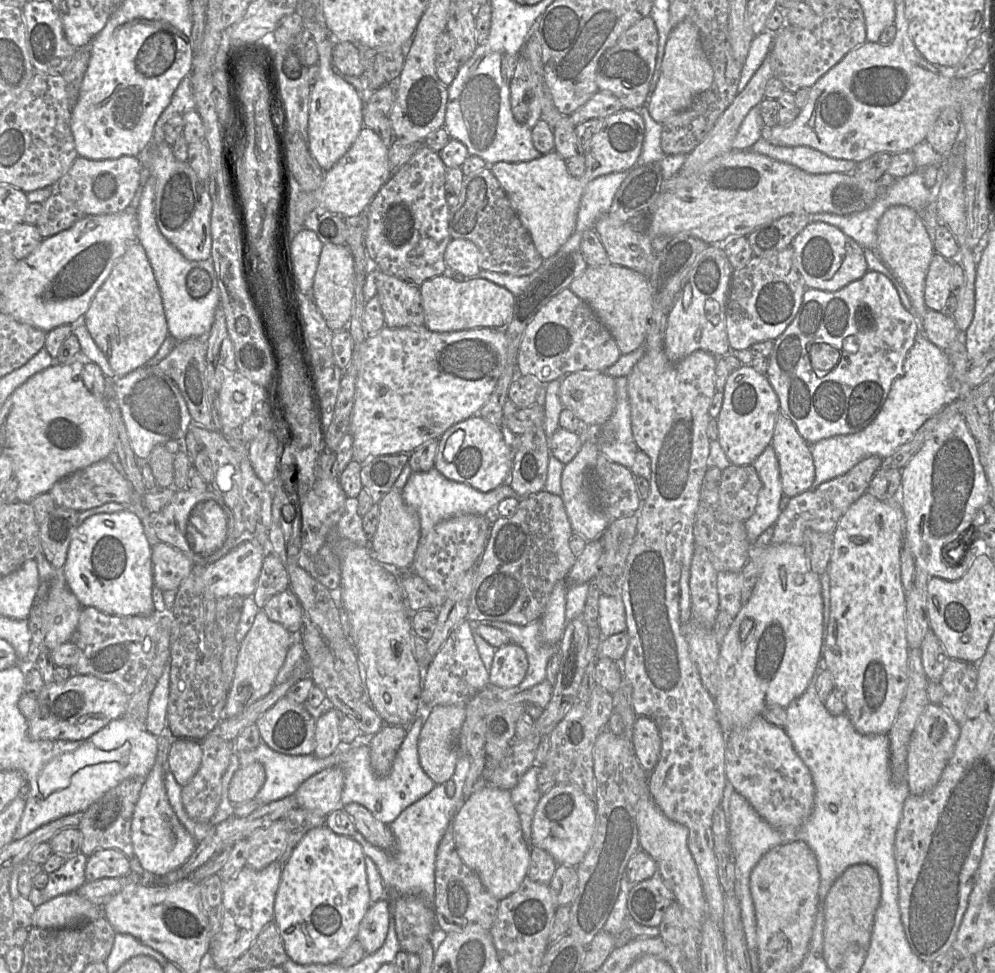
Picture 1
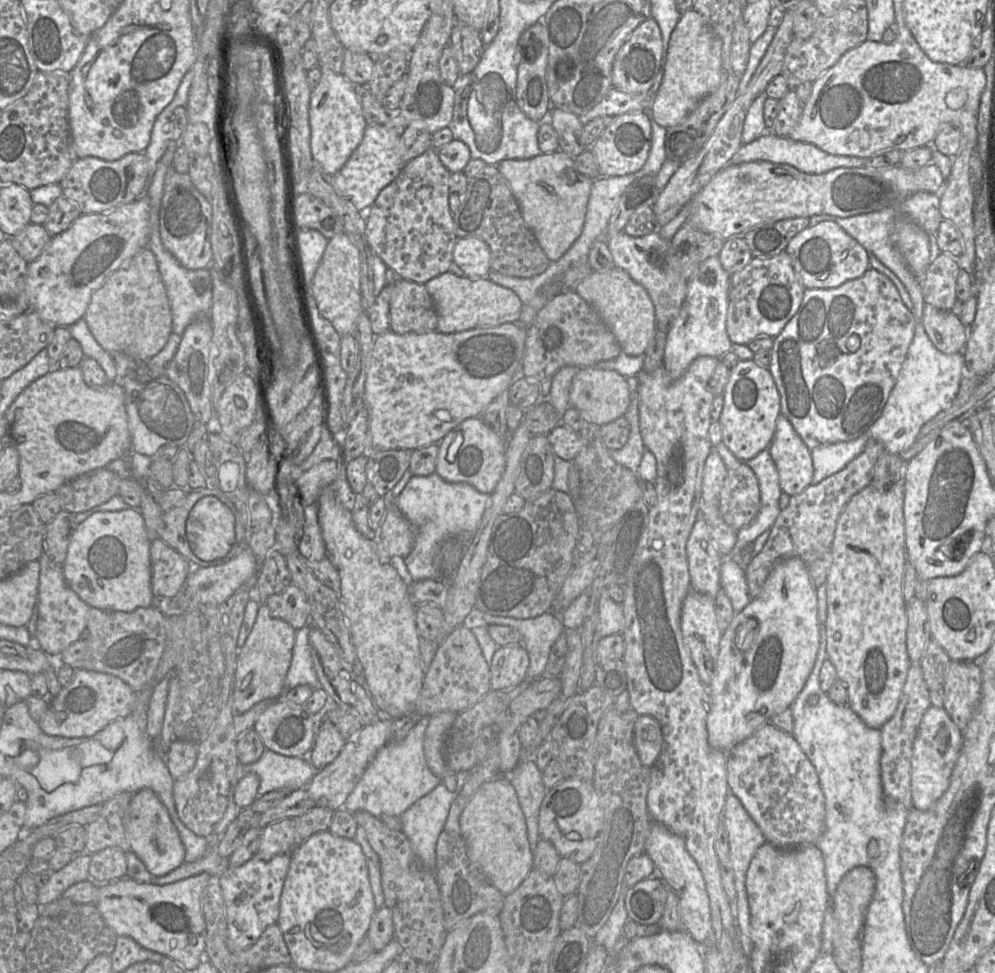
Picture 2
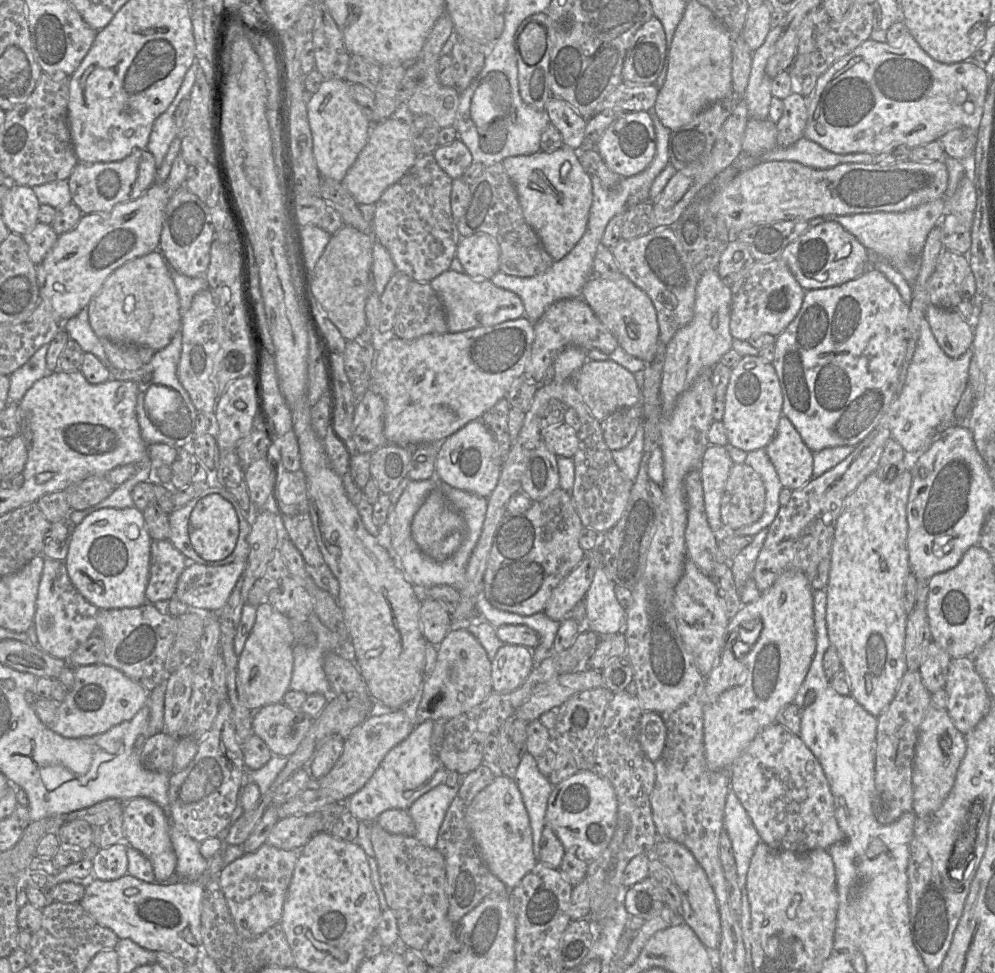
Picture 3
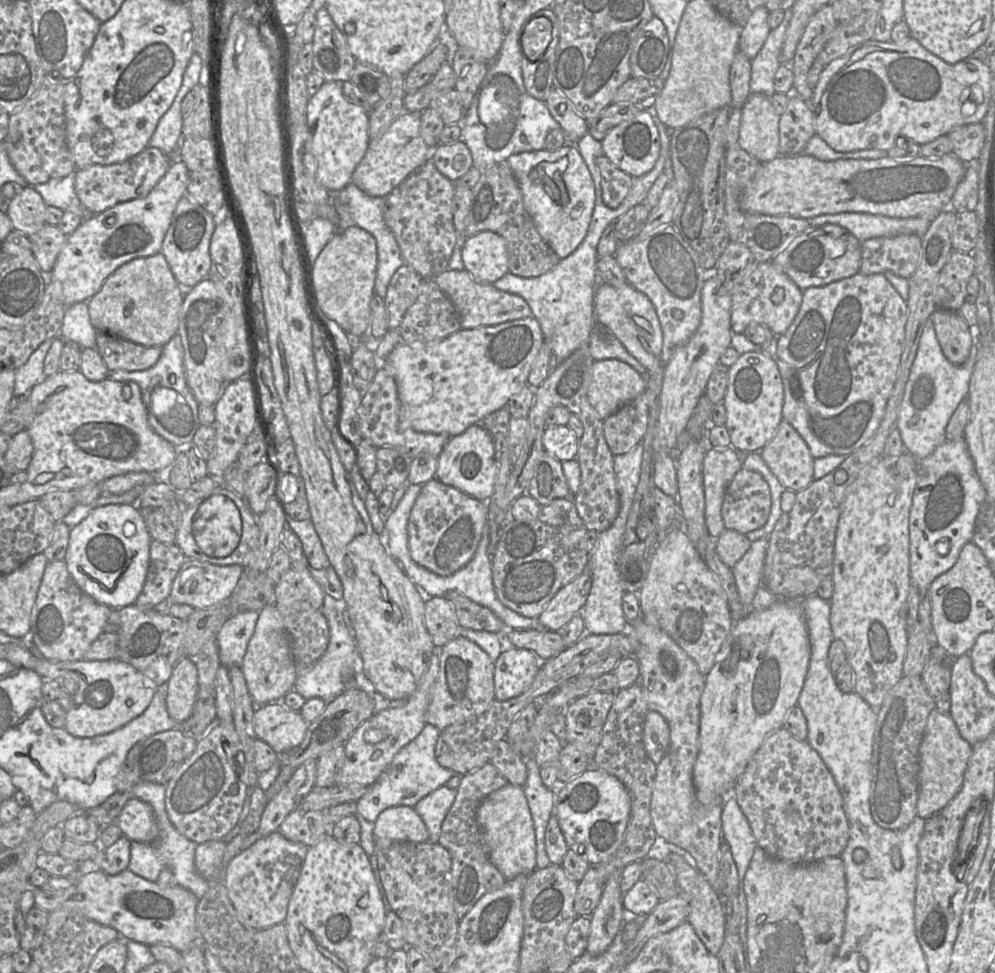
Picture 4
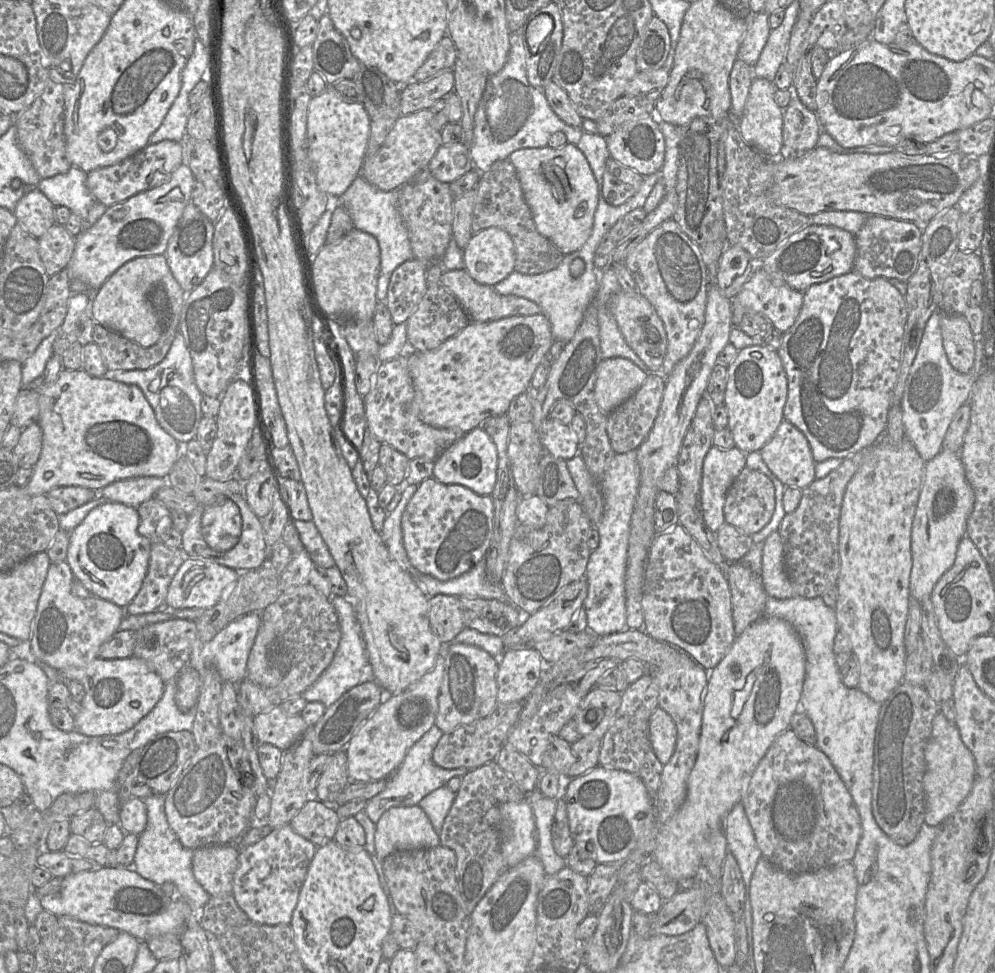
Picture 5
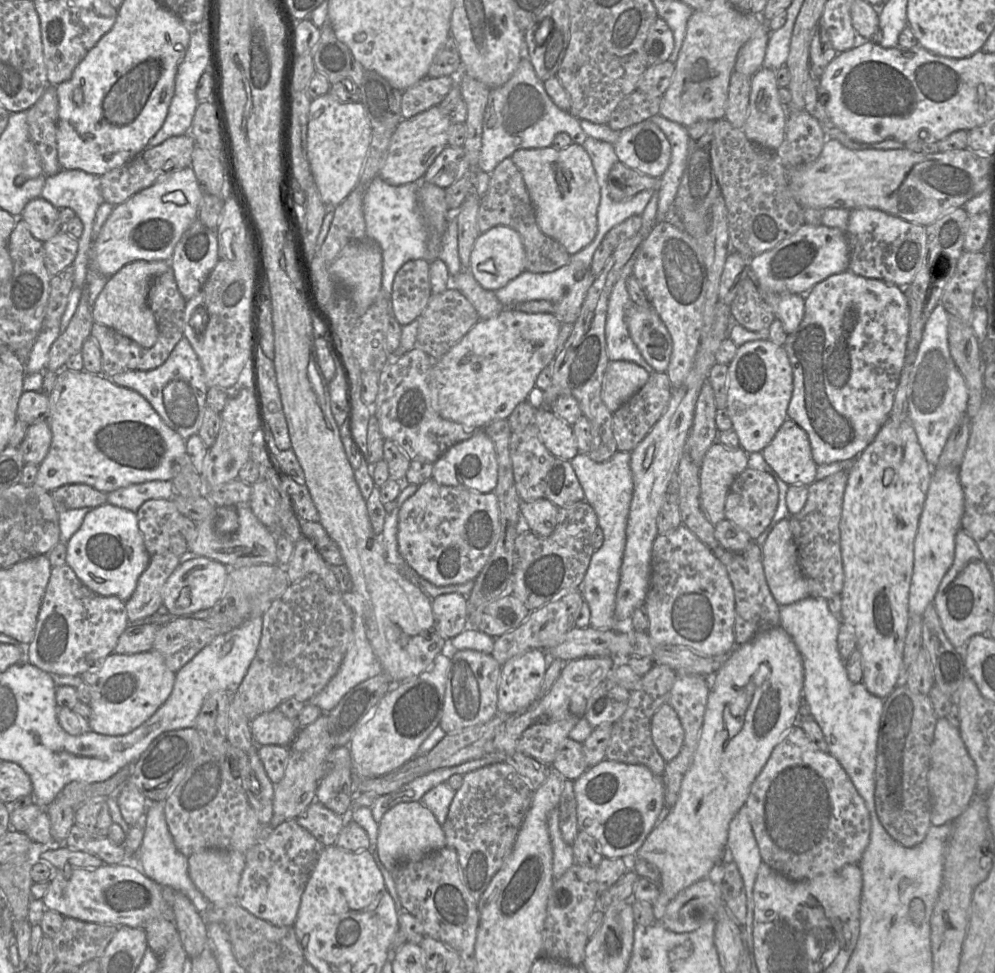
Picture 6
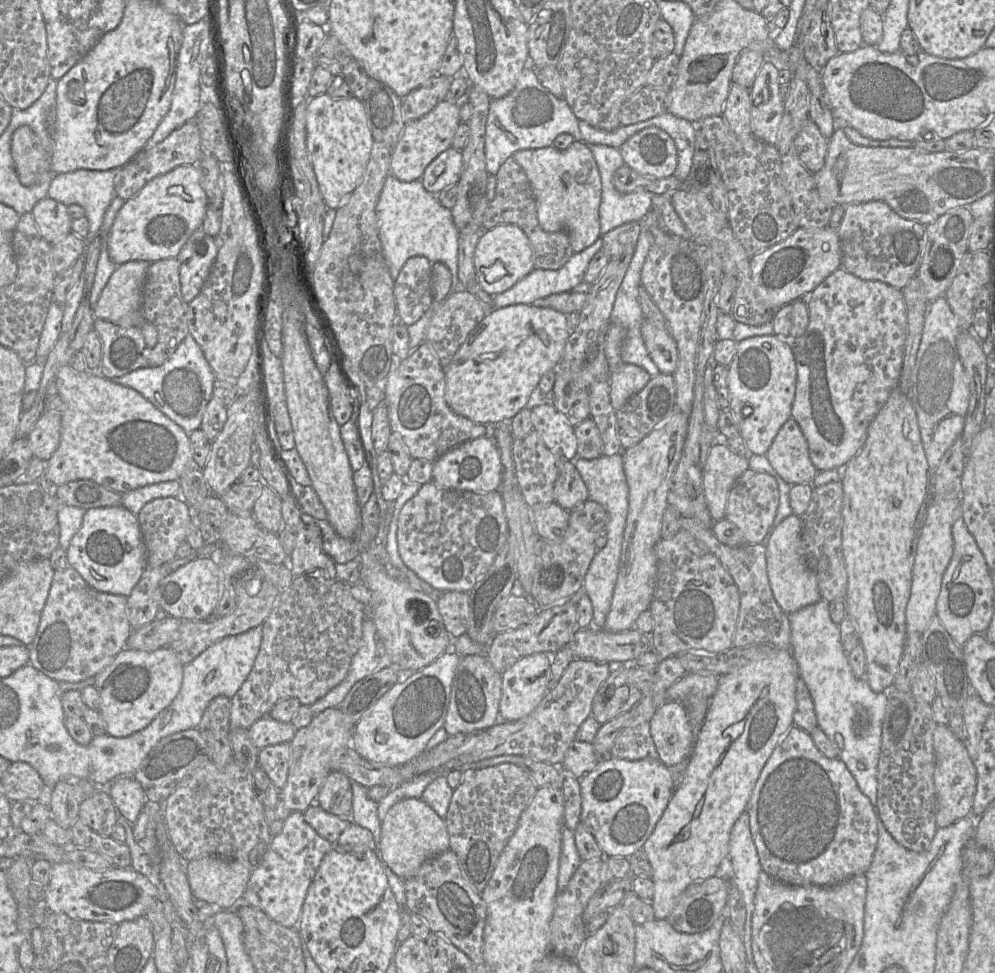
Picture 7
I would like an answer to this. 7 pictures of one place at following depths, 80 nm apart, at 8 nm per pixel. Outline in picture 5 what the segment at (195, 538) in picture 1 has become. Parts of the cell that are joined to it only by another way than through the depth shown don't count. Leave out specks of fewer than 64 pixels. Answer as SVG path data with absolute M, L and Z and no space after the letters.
M226 499L219 505L207 505L201 519L201 531L207 546L215 552L235 547L242 532L242 517L238 506Z

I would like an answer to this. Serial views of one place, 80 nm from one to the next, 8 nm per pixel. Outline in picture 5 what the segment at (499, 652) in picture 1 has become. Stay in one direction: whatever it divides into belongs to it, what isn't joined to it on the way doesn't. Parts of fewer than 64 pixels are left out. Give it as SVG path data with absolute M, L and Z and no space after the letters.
M532 647L507 648L498 659L498 704L525 701L539 683L543 666L547 664Z

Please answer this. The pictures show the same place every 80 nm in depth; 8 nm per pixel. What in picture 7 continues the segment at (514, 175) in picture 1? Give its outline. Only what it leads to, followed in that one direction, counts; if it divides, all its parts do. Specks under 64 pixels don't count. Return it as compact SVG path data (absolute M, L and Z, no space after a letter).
M574 140L565 150L558 150L552 145L539 149L520 150L512 157L523 168L530 181L540 227L546 232L567 232L575 253L594 244L600 234L599 207L602 190L599 169L588 145L583 141Z

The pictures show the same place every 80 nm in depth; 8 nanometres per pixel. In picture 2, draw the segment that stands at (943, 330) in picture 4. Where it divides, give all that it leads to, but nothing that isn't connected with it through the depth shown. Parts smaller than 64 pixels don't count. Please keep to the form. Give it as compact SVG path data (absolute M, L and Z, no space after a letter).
M926 303L923 322L928 337L939 351L954 354L964 350L968 328L950 310L940 310Z

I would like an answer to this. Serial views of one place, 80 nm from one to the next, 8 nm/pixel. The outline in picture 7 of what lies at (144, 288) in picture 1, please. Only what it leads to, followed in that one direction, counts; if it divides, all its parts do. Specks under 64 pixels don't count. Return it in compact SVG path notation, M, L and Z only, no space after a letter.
M133 260L118 265L110 276L96 303L93 314L96 319L103 319L123 327L140 327L148 348L158 342L157 328L143 317L142 288L150 262Z

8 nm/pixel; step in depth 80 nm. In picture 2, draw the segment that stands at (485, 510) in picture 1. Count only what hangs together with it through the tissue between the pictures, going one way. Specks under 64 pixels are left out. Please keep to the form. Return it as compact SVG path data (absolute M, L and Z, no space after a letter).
M436 472L428 476L412 475L396 498L396 507L409 521L414 532L413 549L404 558L414 581L443 578L435 566L440 544L448 538L463 538L468 548L481 524L489 500L490 494L482 493L466 483L445 481Z

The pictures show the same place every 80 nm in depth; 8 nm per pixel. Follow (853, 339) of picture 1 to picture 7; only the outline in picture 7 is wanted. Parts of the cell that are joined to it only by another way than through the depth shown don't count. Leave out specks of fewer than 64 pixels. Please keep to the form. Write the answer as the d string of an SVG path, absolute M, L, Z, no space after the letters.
M842 267L825 278L805 299L809 313L808 325L801 336L790 338L797 369L796 390L791 417L802 430L812 464L818 471L826 471L846 466L858 454L866 442L868 429L873 419L887 402L892 391L898 387L907 337L907 309L902 290L881 281L862 280Z

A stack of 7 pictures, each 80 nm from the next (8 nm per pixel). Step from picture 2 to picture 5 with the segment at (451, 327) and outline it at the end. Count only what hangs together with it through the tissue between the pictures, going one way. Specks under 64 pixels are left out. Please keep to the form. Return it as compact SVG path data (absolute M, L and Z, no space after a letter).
M465 269L444 271L440 283L457 298L471 322L488 322L510 316L541 313L541 308L535 302L515 295L499 294L493 286L477 283Z

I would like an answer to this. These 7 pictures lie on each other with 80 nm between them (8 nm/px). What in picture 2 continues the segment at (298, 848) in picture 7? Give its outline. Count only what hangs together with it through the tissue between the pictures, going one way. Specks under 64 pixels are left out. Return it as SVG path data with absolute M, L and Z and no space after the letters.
M290 853L278 854L268 861L252 857L241 866L229 867L220 876L227 919L226 945L231 953L248 949L269 925L277 924L280 897L290 862Z

